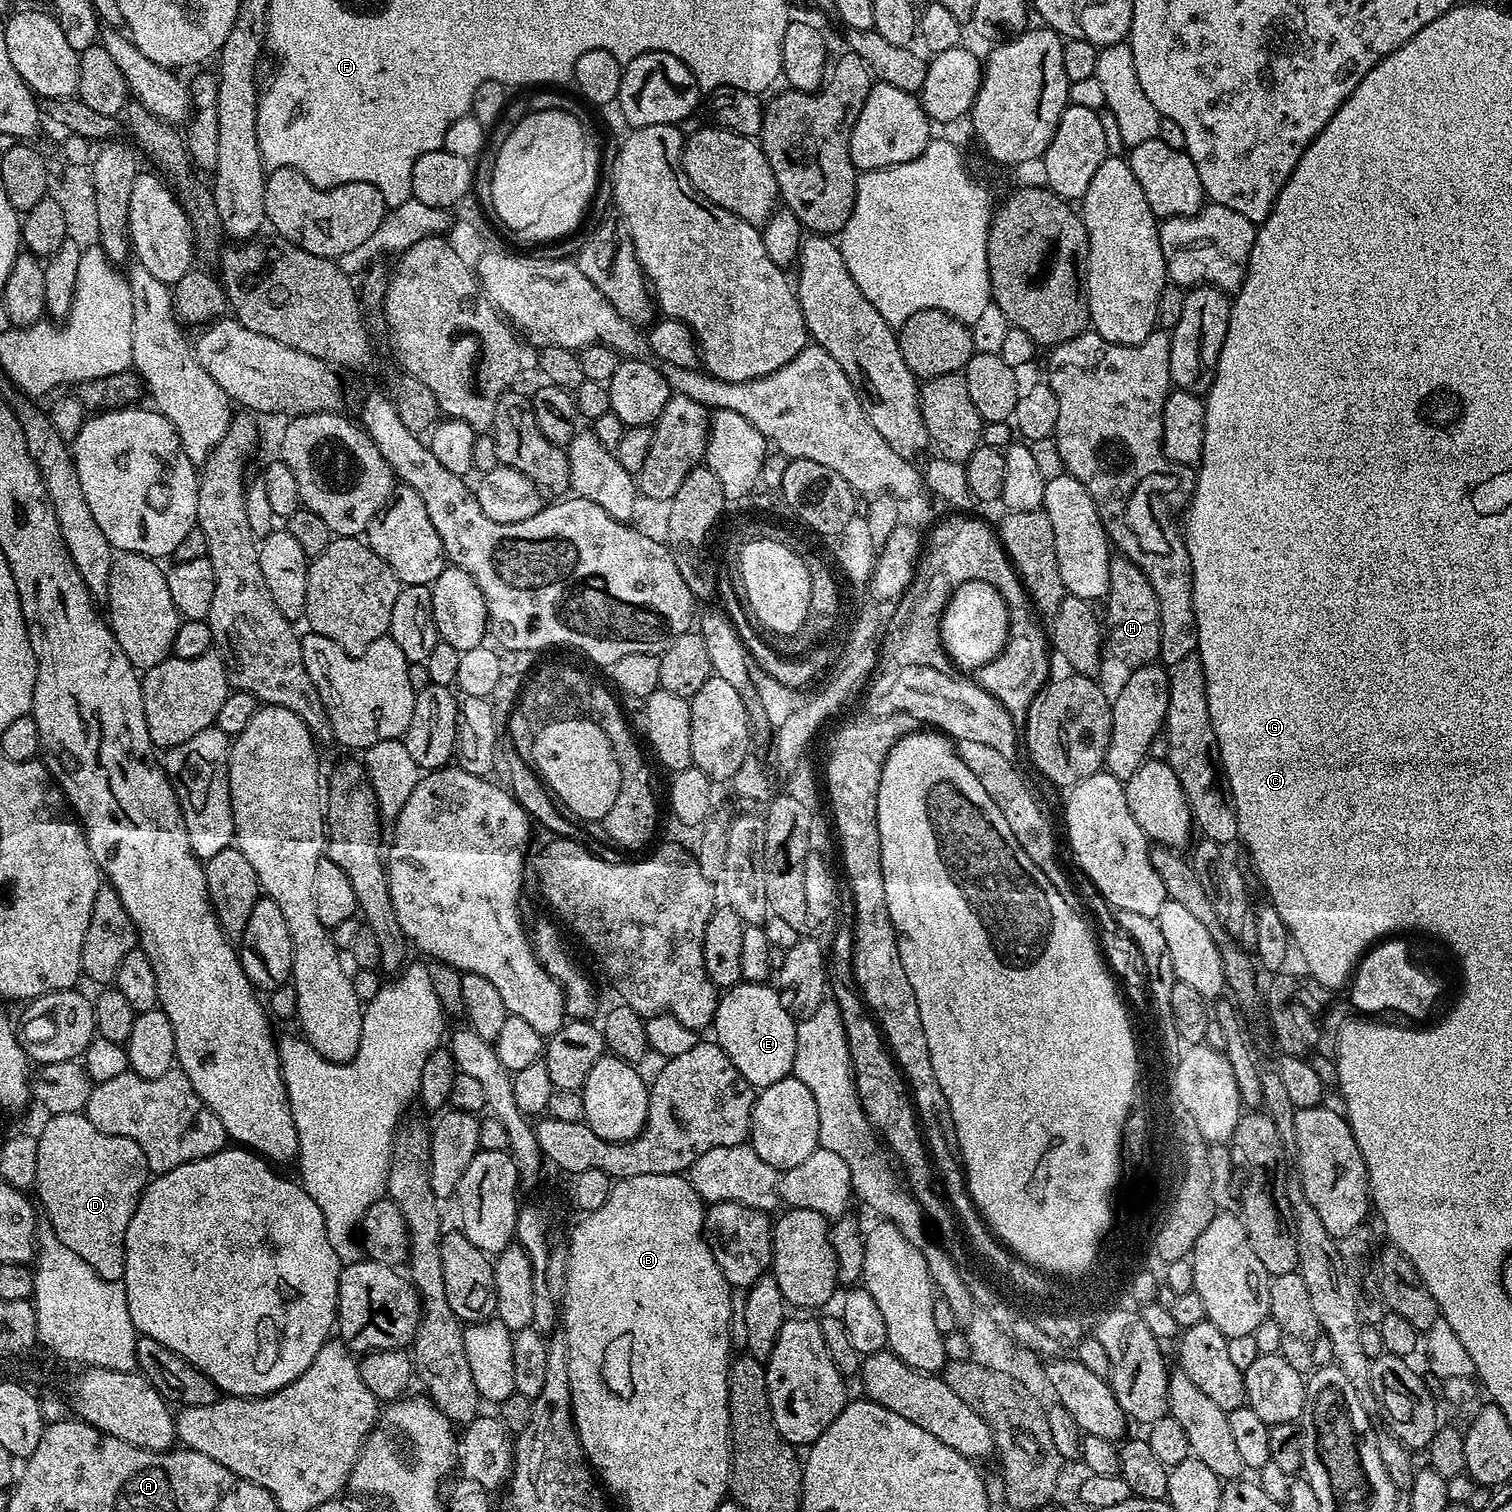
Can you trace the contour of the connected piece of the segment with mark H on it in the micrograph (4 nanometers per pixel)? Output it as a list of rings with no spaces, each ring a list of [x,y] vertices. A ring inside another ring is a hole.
[[[1119,554],[1113,555],[1110,559],[1110,586],[1108,587],[1108,595],[1106,603],[1103,605],[1104,616],[1108,619],[1108,628],[1106,624],[1106,648],[1112,651],[1112,656],[1120,664],[1125,664],[1128,670],[1133,670],[1140,667],[1145,667],[1150,663],[1159,661],[1160,659],[1160,607],[1158,606],[1158,598],[1154,594],[1154,586],[1150,586],[1148,575],[1144,573],[1141,568],[1134,562],[1130,562],[1125,556]]]

